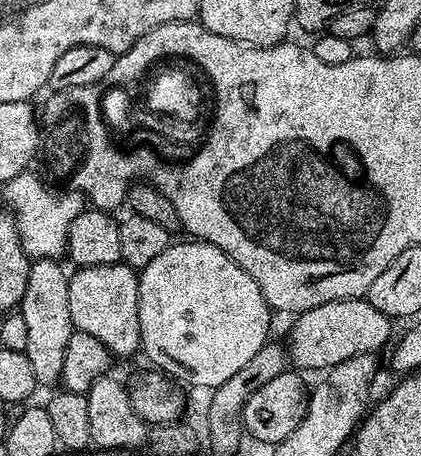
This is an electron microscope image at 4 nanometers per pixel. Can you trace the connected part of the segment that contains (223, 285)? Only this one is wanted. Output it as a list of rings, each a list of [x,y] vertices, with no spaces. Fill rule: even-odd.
[[[195,238],[189,239],[187,242],[189,244],[169,243],[168,248],[162,250],[162,254],[158,254],[158,258],[154,258],[154,262],[150,262],[145,268],[139,269],[138,326],[140,327],[140,347],[143,355],[148,355],[148,360],[152,363],[149,365],[153,369],[167,374],[173,381],[179,382],[181,380],[184,384],[193,384],[196,388],[211,390],[217,388],[222,382],[226,382],[226,378],[233,376],[242,366],[246,366],[246,362],[250,362],[250,358],[254,358],[254,354],[258,354],[258,350],[262,350],[262,346],[269,343],[268,327],[272,324],[274,312],[268,307],[258,282],[254,282],[254,278],[250,278],[250,274],[246,274],[246,270],[242,270],[242,266],[235,264],[226,253],[218,250],[218,246],[206,244],[203,240]]]

